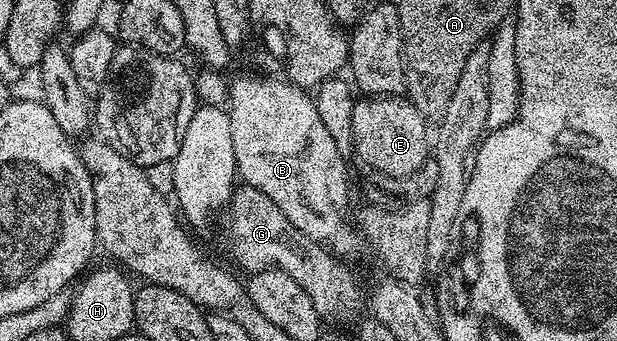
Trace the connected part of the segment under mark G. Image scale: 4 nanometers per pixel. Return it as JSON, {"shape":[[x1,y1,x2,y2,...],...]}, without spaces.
{"shape":[[237,185,228,201,228,227,224,230,224,246,228,254,247,272,276,267,290,276,310,296,317,315,325,323,352,322,366,310,366,294,356,287,356,278,343,266,331,250,325,250,310,236,298,232,276,204,258,188]]}

